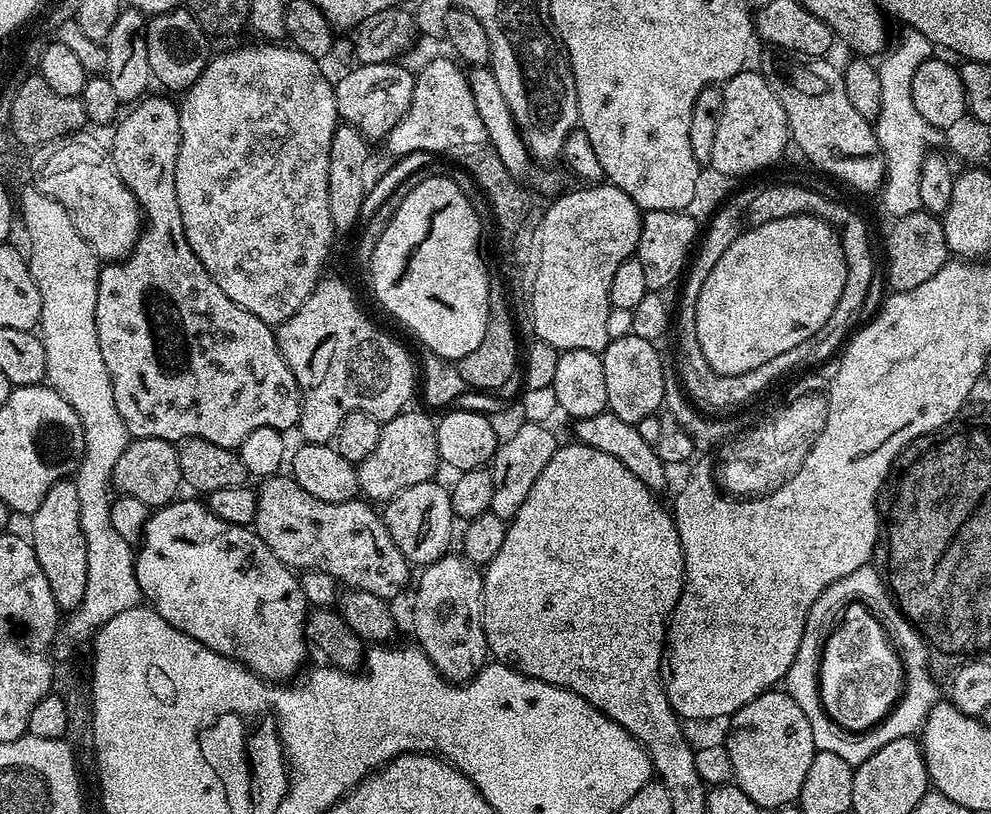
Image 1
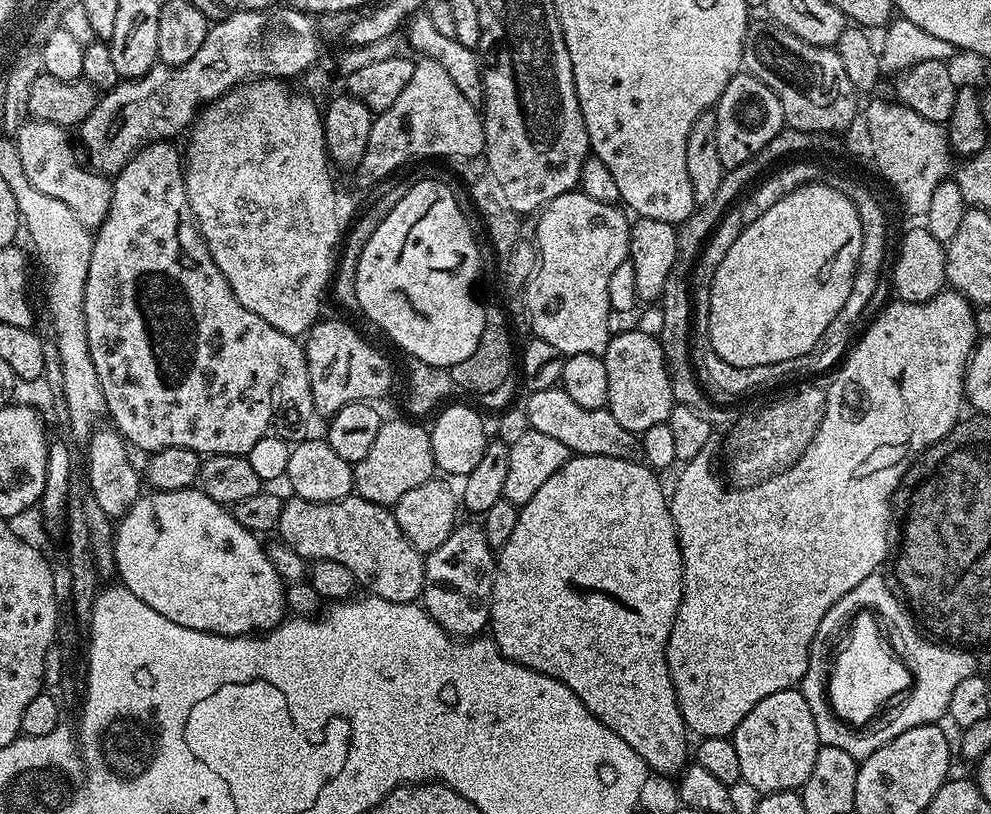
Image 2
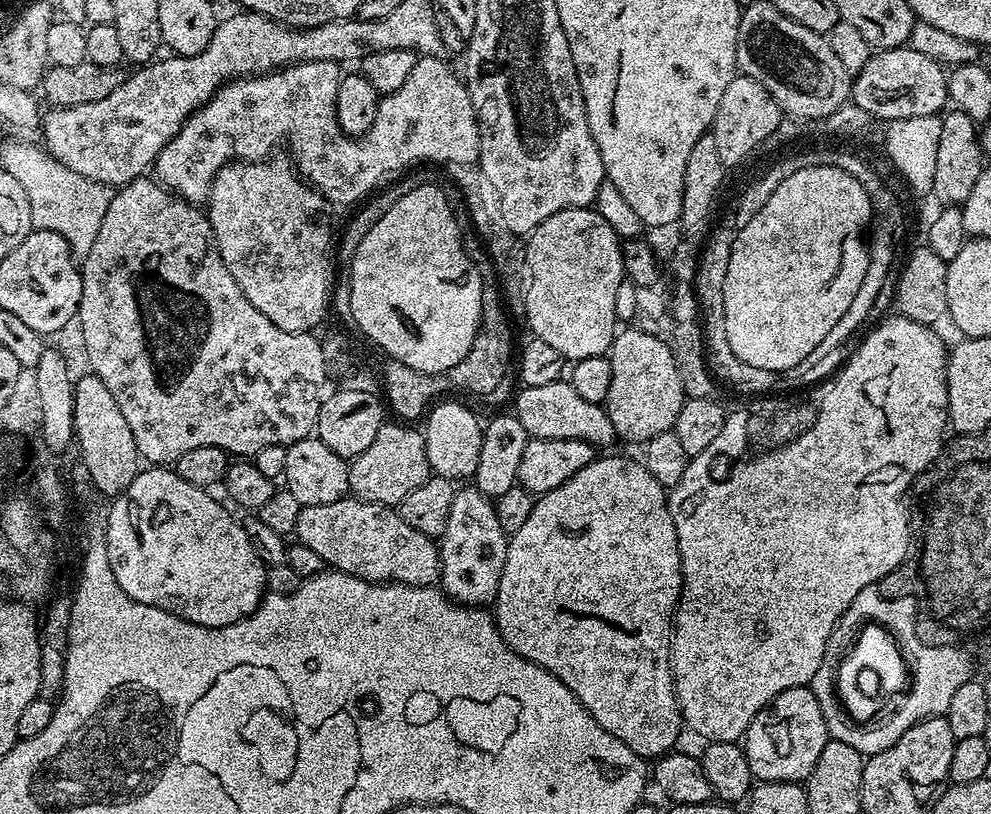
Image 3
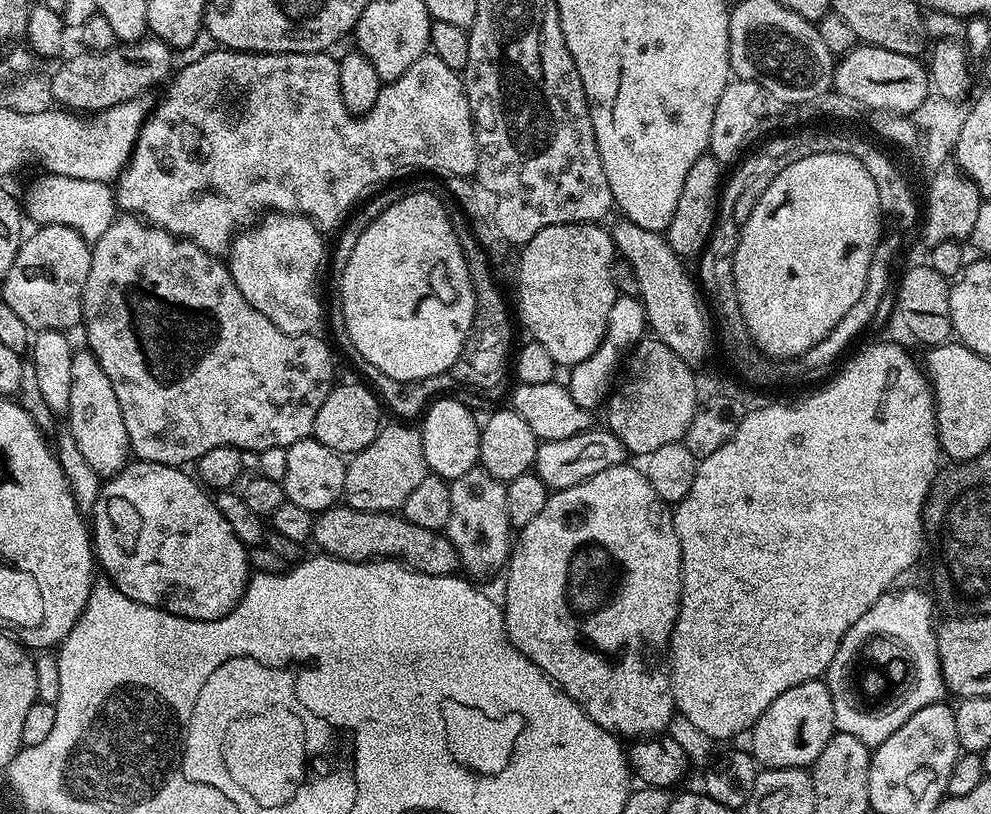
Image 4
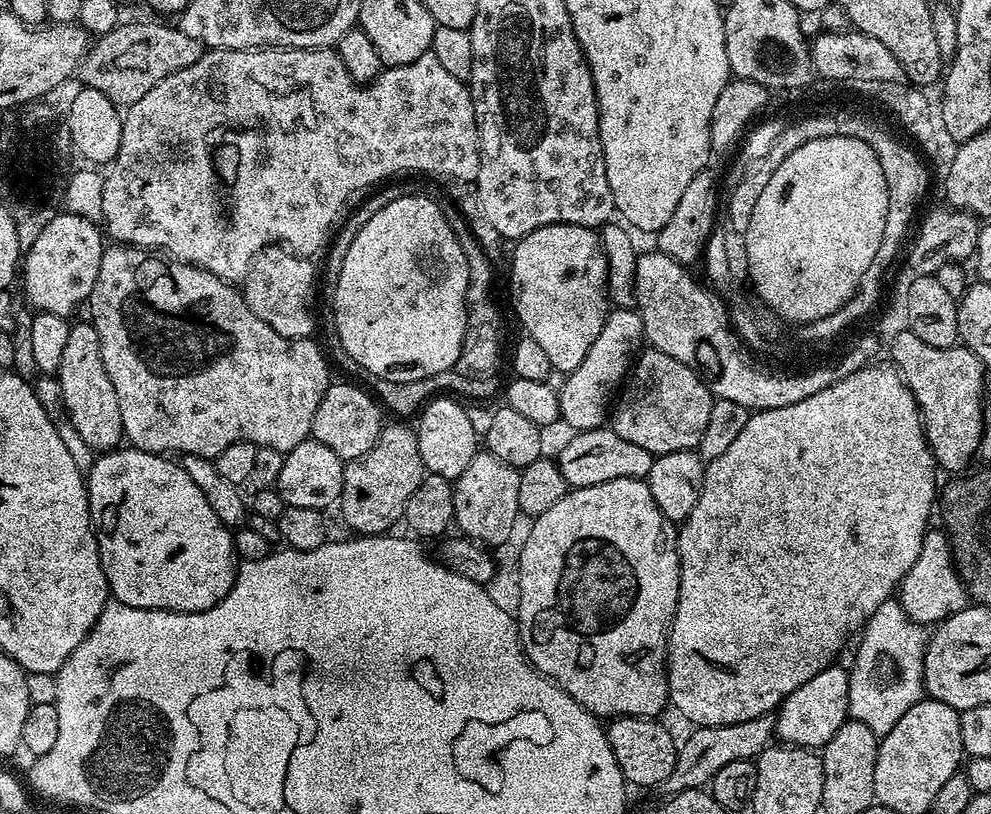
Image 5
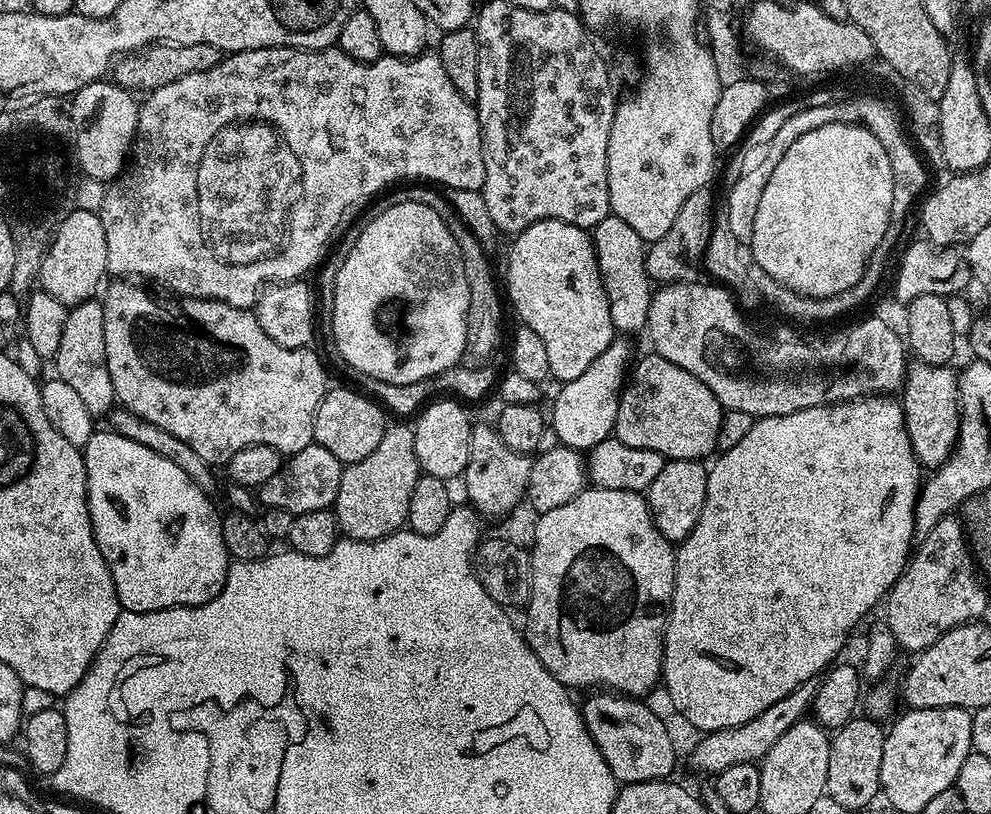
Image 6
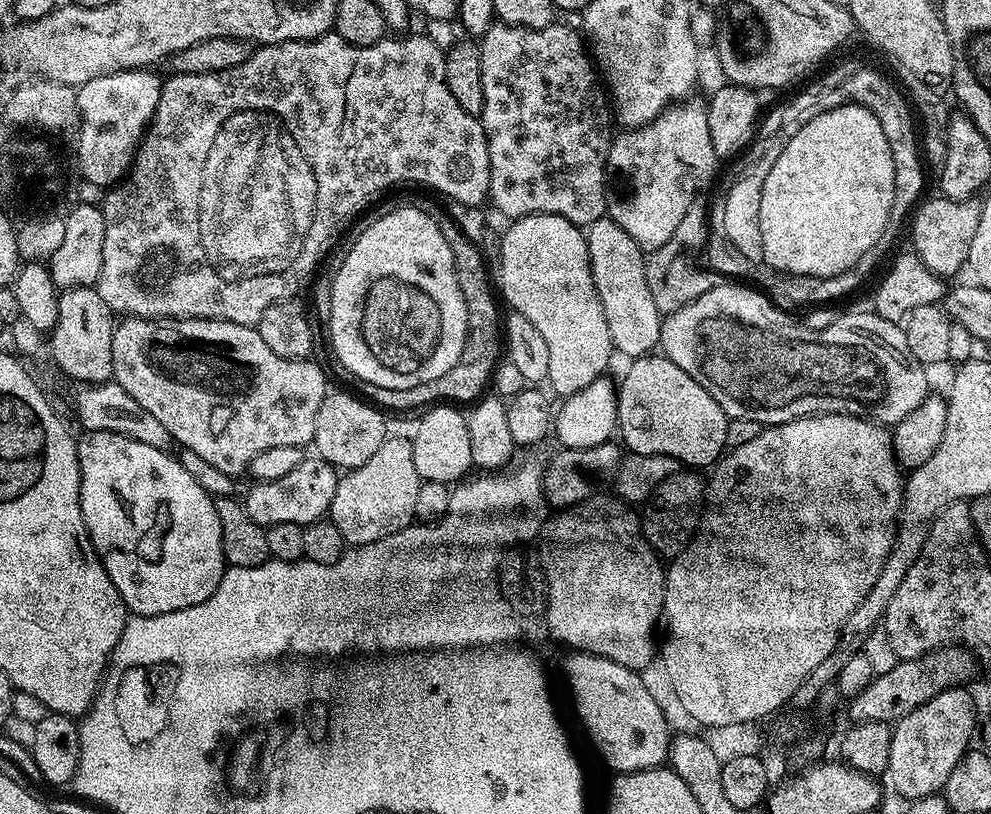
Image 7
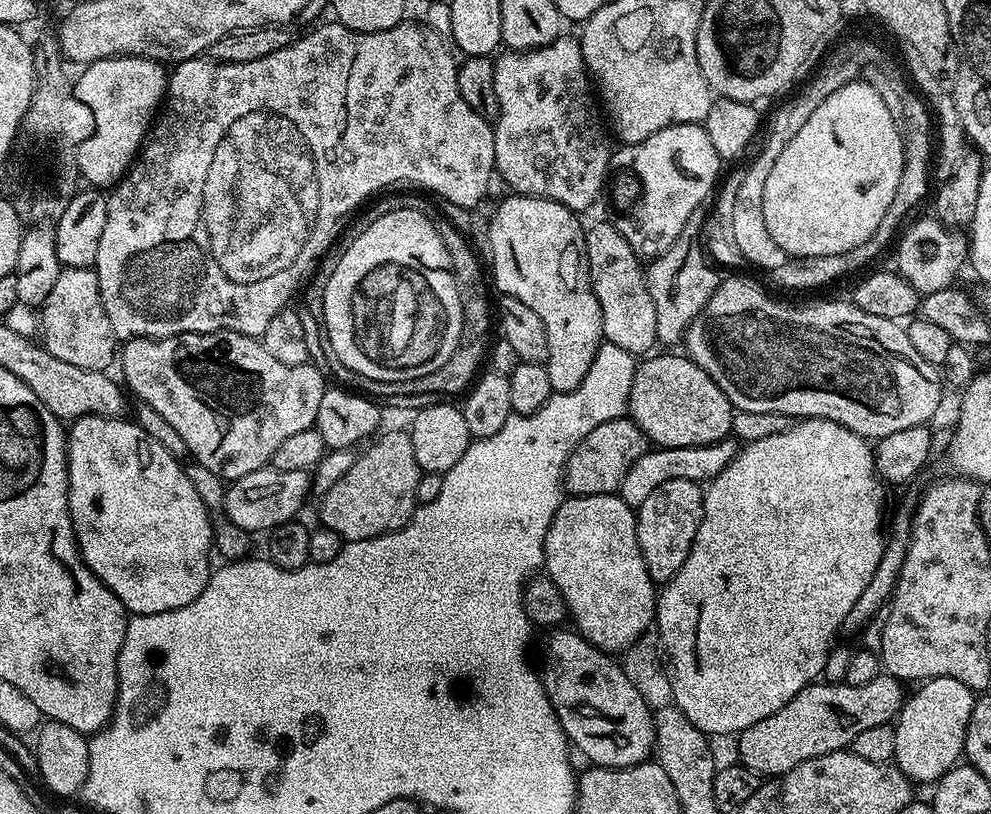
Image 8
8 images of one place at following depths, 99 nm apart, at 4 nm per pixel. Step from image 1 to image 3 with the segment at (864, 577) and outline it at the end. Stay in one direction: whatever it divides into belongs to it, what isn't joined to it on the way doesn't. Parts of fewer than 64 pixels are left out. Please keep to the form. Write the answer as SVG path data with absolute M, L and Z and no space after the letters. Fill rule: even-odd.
M873 586L873 587L871 587L871 588L867 588L867 589L866 589L866 590L862 590L862 591L861 591L861 592L860 592L860 593L859 593L859 594L858 594L858 598L854 598L854 602L850 602L850 606L849 606L849 607L848 607L848 609L846 609L846 610L845 610L845 612L844 612L844 613L842 613L842 614L841 614L841 616L840 616L840 622L839 622L839 623L838 623L838 624L836 624L836 625L835 625L835 626L834 626L834 630L833 630L833 631L832 631L832 633L831 633L831 634L830 634L830 638L829 638L829 639L828 639L828 645L827 645L827 646L826 646L826 654L825 654L825 655L824 655L824 657L823 657L823 658L822 658L822 666L818 666L818 674L814 674L814 678L813 678L813 679L812 679L812 683L811 683L811 685L810 685L810 687L811 687L811 689L812 689L812 693L813 693L813 694L814 694L814 698L818 698L818 706L822 706L822 718L826 718L826 730L827 730L827 731L828 731L828 734L829 734L829 737L831 737L831 739L833 739L833 740L837 740L837 741L838 741L838 742L846 742L846 746L854 746L854 750L858 750L858 751L859 751L859 752L860 752L860 755L861 755L861 756L863 756L863 757L865 757L865 758L867 758L867 757L869 757L869 756L873 756L873 755L874 755L874 754L878 754L878 753L879 753L879 752L881 752L881 751L882 751L882 750L886 750L886 749L887 749L887 748L889 748L889 747L890 747L890 746L894 746L894 742L898 742L898 738L902 738L902 734L906 734L906 730L907 730L907 729L908 729L908 728L909 728L909 727L910 727L910 726L914 726L914 725L915 725L915 724L916 724L916 723L917 723L917 722L919 722L919 721L920 721L920 720L929 720L929 719L930 719L930 717L931 717L931 716L944 716L944 715L945 715L945 713L947 713L947 711L948 711L948 707L949 707L949 706L950 706L950 698L951 698L951 696L953 696L953 695L954 695L954 693L955 693L955 692L956 692L956 691L957 691L957 690L958 690L958 686L962 686L962 682L966 682L966 681L967 681L967 680L971 680L971 679L973 679L973 676L974 676L974 672L972 672L972 660L971 660L971 658L970 658L970 657L968 657L968 656L967 656L967 654L966 654L966 653L964 653L964 652L963 652L963 650L962 650L962 649L960 649L960 648L943 648L943 646L942 646L942 645L940 645L940 644L927 644L927 642L926 642L926 641L924 641L924 640L920 640L920 636L919 636L919 634L918 634L918 633L916 633L916 604L915 604L915 602L914 602L914 601L912 601L912 600L911 600L911 598L910 598L910 597L908 597L908 596L896 596L896 597L894 597L894 598L893 598L893 600L887 600L887 598L886 598L886 597L884 597L884 596L883 596L883 594L882 594L882 593L880 593L880 592L879 592L879 591L880 591L880 590L881 590L881 589L880 589L880 588L879 588L879 587L876 587L876 586ZM865 622L875 622L875 623L877 623L877 624L879 624L879 625L883 625L883 626L884 626L884 628L886 628L886 629L887 629L887 630L888 630L888 632L890 632L890 633L891 633L891 634L892 634L892 636L893 636L893 637L895 637L895 639L896 639L896 640L897 640L897 641L899 641L899 643L900 643L900 644L901 644L901 645L902 645L902 648L903 648L903 651L904 651L904 652L905 652L905 653L908 653L908 654L909 654L909 652L912 652L912 658L911 658L911 657L910 657L910 672L911 672L911 675L912 675L912 677L911 677L911 680L910 680L910 687L909 687L909 688L908 688L908 689L907 689L907 692L906 692L906 695L907 695L907 694L908 694L908 697L906 697L906 698L905 698L905 700L904 700L904 701L902 701L902 702L901 702L901 704L900 704L900 705L898 705L898 706L897 706L897 708L896 708L896 712L892 712L892 713L890 713L890 714L889 714L889 716L888 716L888 717L886 717L886 718L885 718L885 720L884 720L884 721L882 721L882 722L881 722L881 724L876 724L876 723L873 723L873 724L872 724L872 725L871 725L871 726L865 726L865 725L864 725L864 724L863 724L863 723L861 723L861 721L859 721L859 720L853 720L853 719L852 719L852 718L851 718L851 717L850 717L850 716L849 716L849 715L848 715L848 713L847 713L847 712L845 712L845 709L844 709L844 705L843 705L843 704L841 704L841 701L840 701L840 697L839 697L839 696L838 696L838 695L837 695L837 669L838 669L838 668L839 668L839 667L840 667L840 665L841 665L841 661L842 661L842 657L843 657L843 656L844 656L844 655L845 655L845 652L846 652L846 644L845 644L845 646L844 646L844 628L853 628L853 630L856 630L856 629L859 629L859 628L860 628L860 627L861 627L861 625L863 625L863 624L864 624L864 623L865 623Z

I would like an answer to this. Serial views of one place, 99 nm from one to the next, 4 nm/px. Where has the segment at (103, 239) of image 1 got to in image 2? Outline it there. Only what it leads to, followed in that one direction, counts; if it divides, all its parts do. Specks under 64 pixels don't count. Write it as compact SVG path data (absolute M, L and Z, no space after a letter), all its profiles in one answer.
M29 119L21 125L14 137L16 153L18 158L22 158L22 170L26 170L26 178L35 188L42 190L42 194L50 194L50 198L58 198L58 202L66 202L82 226L96 230L108 217L112 201L112 180L85 166L82 160L80 165L79 158L72 153L68 136L69 133L54 122Z

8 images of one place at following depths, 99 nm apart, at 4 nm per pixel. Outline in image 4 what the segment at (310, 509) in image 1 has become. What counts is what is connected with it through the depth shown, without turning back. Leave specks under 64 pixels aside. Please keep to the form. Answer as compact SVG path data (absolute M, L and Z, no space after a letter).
M347 506L327 508L313 519L311 539L316 540L320 547L317 549L323 555L337 556L339 560L355 564L391 558L400 561L406 568L430 576L450 576L458 568L456 551L447 535L409 524L403 515L388 510L363 512Z

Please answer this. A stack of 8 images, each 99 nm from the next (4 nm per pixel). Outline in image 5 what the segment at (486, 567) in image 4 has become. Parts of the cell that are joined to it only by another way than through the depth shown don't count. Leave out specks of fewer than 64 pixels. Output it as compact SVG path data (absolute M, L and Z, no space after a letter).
M486 450L477 451L476 456L470 458L470 466L462 470L452 486L455 527L467 539L483 542L485 545L500 544L503 540L510 539L516 528L516 516L521 515L518 506L519 481L519 471L502 462L502 458L494 458L494 454Z

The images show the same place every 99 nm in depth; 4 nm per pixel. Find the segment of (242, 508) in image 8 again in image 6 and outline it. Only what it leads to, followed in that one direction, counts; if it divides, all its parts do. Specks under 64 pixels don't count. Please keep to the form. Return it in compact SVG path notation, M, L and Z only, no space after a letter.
M313 443L306 450L291 453L281 463L278 474L270 478L270 482L260 485L258 500L265 509L277 508L286 510L291 516L301 516L310 510L331 509L336 502L342 465L330 450L321 444Z

